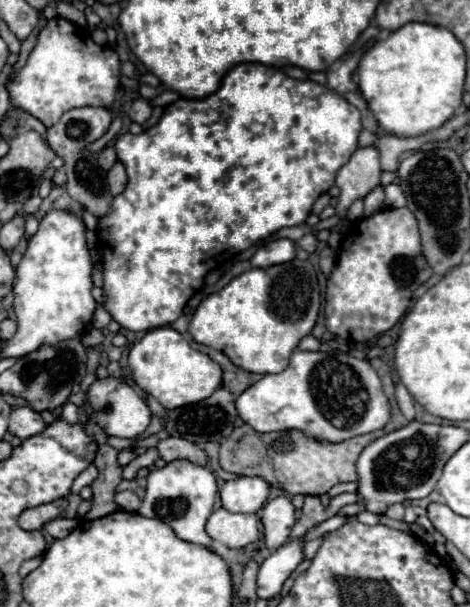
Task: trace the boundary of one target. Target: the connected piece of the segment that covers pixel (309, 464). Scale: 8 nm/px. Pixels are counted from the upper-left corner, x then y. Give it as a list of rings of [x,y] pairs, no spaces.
[[[373,359],[371,365],[377,369],[381,381],[383,381],[383,391],[387,393],[389,397],[389,403],[391,403],[391,419],[389,423],[375,431],[375,433],[367,433],[367,435],[359,435],[359,437],[353,437],[353,439],[347,439],[347,441],[341,441],[341,443],[325,443],[325,441],[315,441],[315,439],[309,439],[305,437],[303,433],[299,431],[285,431],[285,437],[289,437],[293,441],[293,447],[291,451],[285,451],[285,453],[277,453],[275,457],[271,457],[271,463],[273,463],[273,473],[275,473],[275,479],[279,481],[279,487],[289,493],[289,495],[323,495],[327,493],[333,485],[337,483],[343,483],[343,481],[357,481],[357,473],[355,473],[355,461],[359,457],[359,453],[363,451],[363,447],[371,441],[375,441],[377,437],[381,435],[387,435],[389,431],[393,429],[399,429],[403,425],[407,425],[407,419],[401,415],[397,403],[395,403],[395,385],[391,381],[391,375],[389,375],[389,367],[381,361],[381,359]]]

